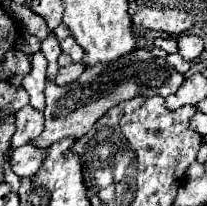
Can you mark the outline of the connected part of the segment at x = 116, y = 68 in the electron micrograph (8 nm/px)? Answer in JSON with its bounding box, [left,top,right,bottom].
[30,48,184,148]

